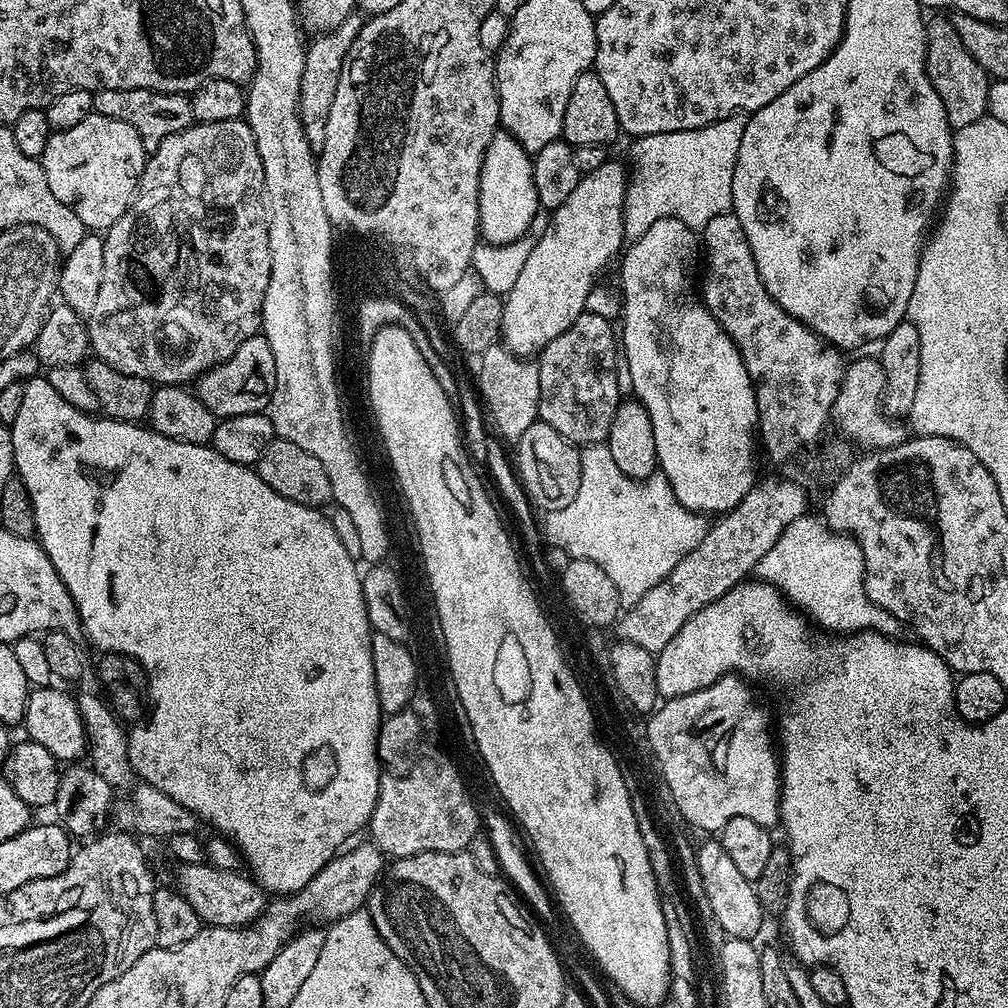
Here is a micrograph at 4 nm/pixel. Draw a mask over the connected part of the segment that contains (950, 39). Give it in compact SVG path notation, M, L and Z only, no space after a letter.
M936 14L927 21L926 27L926 62L924 68L928 71L930 82L934 90L942 98L946 106L946 118L953 130L962 126L970 126L972 122L978 122L988 110L988 86L990 77L978 62L962 46L962 38L958 38L958 30L951 19L947 20L947 15Z

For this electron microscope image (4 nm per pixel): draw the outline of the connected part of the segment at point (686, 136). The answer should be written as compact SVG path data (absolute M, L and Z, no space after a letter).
M743 115L731 116L725 120L719 120L713 124L707 124L701 128L694 130L678 130L670 134L650 134L642 136L631 141L632 144L632 168L630 164L630 179L628 181L628 193L624 195L624 238L625 241L631 242L642 238L642 234L646 234L646 230L650 230L650 226L654 226L654 222L658 222L662 218L674 218L678 222L682 222L687 228L693 230L703 230L710 218L718 218L718 214L732 211L732 187L734 186L734 166L738 162L738 146L742 146L742 130L746 130L748 125L747 119Z

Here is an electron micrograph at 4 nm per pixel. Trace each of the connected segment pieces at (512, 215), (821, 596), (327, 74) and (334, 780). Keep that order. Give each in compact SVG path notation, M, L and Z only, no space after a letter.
M497 131L484 155L478 190L480 236L489 244L512 243L529 235L530 227L541 211L538 190L532 173L533 157L507 132Z
M812 514L800 516L794 522L790 522L790 526L786 526L786 530L782 530L782 534L774 542L774 546L770 546L770 550L766 550L766 554L758 562L755 575L763 583L774 585L779 592L784 594L784 599L797 609L802 610L803 615L815 627L817 624L818 627L825 628L828 631L825 633L851 634L870 631L893 638L901 635L900 620L894 618L894 614L882 610L882 606L870 602L870 598L866 594L864 559L859 543L847 534L833 532L825 525L823 519L816 517L815 520Z
M359 15L348 16L344 22L334 26L329 32L323 32L316 40L307 45L302 68L302 86L300 87L300 121L304 127L304 135L313 146L323 145L326 138L326 122L330 118L330 106L334 106L334 94L338 94L338 78L342 74L342 66L346 62L346 54L350 54L350 46L358 38L360 25Z
M37 374L24 384L22 406L19 407L17 417L14 418L10 427L12 429L12 445L14 446L14 462L16 463L14 472L24 483L24 488L29 494L29 501L32 503L33 518L36 523L35 539L39 540L40 545L46 550L50 562L54 562L54 570L58 570L58 578L62 578L66 590L70 590L70 598L74 598L76 603L80 622L83 631L86 633L86 640L88 636L89 642L94 647L100 648L101 653L120 652L123 656L133 656L143 666L145 674L148 675L150 715L146 722L133 727L136 729L131 729L128 732L128 760L132 764L133 773L137 777L140 775L139 779L143 783L162 790L162 794L166 794L170 798L174 798L174 802L186 806L186 810L193 812L203 823L205 820L206 823L213 824L222 835L229 836L240 847L240 852L244 855L245 862L248 863L249 869L247 868L247 871L252 879L264 889L265 893L291 894L302 890L338 855L341 849L345 847L343 844L359 828L363 829L367 825L368 821L372 819L372 811L378 802L382 761L376 743L380 737L382 713L378 702L378 690L374 682L374 662L372 661L374 633L371 624L368 623L366 602L360 585L362 572L361 569L356 569L358 567L357 561L352 560L350 554L346 554L346 546L342 546L342 542L338 542L338 534L334 534L334 526L330 526L327 515L321 509L298 506L298 502L290 502L290 498L282 498L282 494L278 494L278 490L270 490L270 486L266 486L266 482L262 482L260 475L249 465L230 462L226 458L222 458L222 454L218 454L215 448L206 444L191 444L174 438L166 438L153 430L151 426L145 426L140 422L127 424L121 420L110 420L103 414L78 410L74 406L70 406L70 402L66 402L66 398L62 398L62 394L58 394L58 390L54 390L54 386L50 386L50 382L43 375Z

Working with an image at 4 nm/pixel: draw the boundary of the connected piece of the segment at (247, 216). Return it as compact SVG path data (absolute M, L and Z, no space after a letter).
M247 119L227 120L226 122L199 122L193 123L191 126L182 129L178 134L170 134L170 138L166 138L158 146L158 150L154 150L145 159L144 173L140 176L140 184L136 187L136 196L132 200L132 205L126 210L126 214L122 214L122 218L118 218L118 222L114 222L114 226L107 229L104 236L104 269L102 270L102 287L98 289L98 302L94 302L94 310L86 317L88 326L88 342L91 351L94 353L95 359L104 360L112 368L122 370L122 374L130 374L137 376L143 380L151 380L153 385L162 384L178 384L181 386L191 385L200 379L205 372L209 372L214 366L218 366L222 362L226 362L226 358L230 358L230 354L234 354L234 350L238 350L238 346L242 346L242 342L246 342L246 338L257 335L261 331L262 321L260 311L264 305L266 298L266 286L270 286L270 270L272 269L272 259L270 258L270 238L268 237L268 205L266 203L266 193L264 191L264 171L262 170L262 158L258 158L258 142L254 138L254 130L250 130Z

